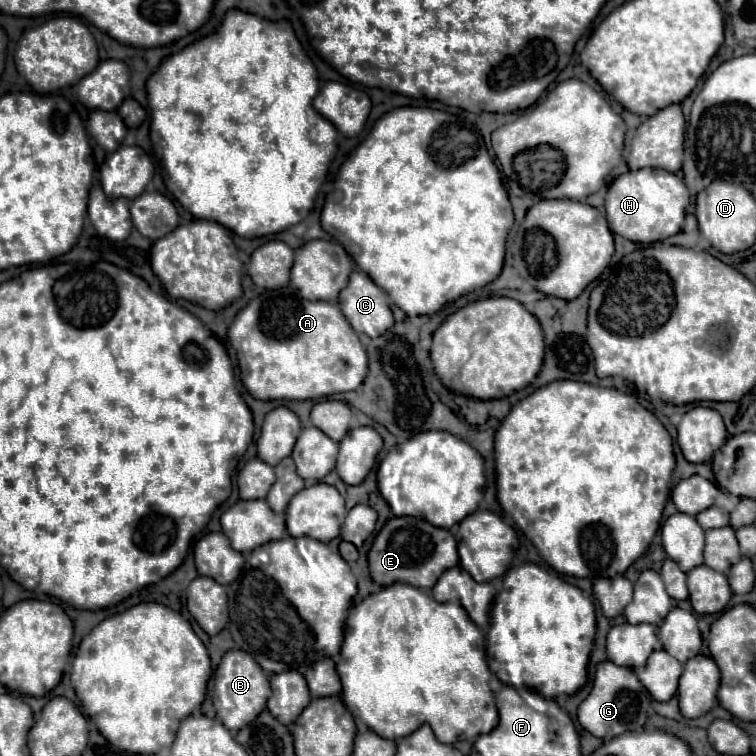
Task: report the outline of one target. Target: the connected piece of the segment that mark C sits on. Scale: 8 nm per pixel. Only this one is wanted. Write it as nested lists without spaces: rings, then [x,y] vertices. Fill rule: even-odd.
[[[360,270],[350,274],[348,286],[340,292],[338,304],[358,334],[376,338],[394,324],[392,310],[388,306],[388,294]]]

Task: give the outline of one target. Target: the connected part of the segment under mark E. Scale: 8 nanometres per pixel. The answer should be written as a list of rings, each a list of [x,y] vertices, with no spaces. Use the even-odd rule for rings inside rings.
[[[412,516],[390,518],[368,552],[368,564],[372,580],[380,586],[406,582],[416,588],[432,588],[444,570],[458,566],[456,540],[448,530],[430,526],[428,522]]]

